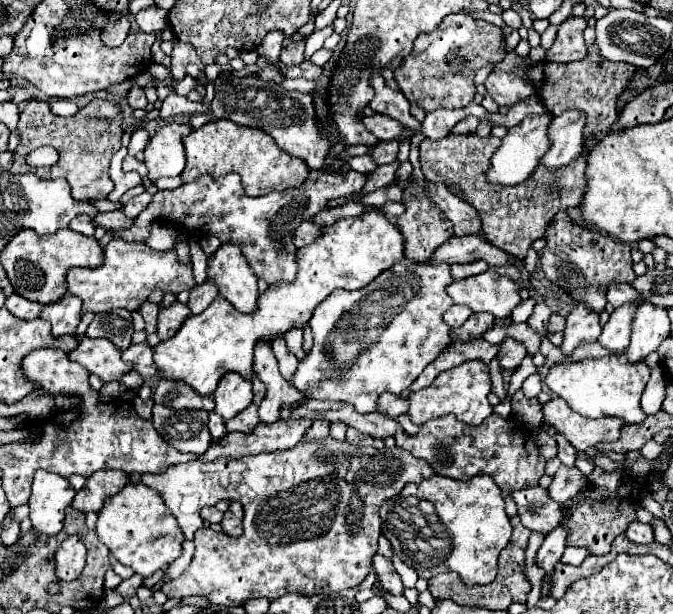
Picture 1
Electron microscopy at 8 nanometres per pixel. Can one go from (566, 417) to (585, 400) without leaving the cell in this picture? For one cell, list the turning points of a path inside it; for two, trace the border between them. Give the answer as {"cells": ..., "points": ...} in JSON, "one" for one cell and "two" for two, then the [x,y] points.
{"cells":"two","points":[[554,396],[565,399],[573,411],[577,411],[577,413],[591,419],[600,419],[601,417],[608,416],[621,418]]}

